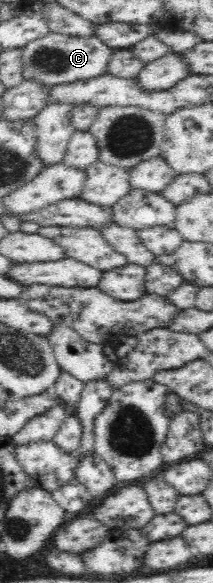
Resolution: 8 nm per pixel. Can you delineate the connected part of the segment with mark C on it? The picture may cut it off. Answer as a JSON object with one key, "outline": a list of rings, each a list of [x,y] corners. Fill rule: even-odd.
{"outline":[[[54,31],[47,32],[41,38],[31,40],[20,48],[23,79],[49,87],[106,74],[111,55],[114,54],[114,50],[95,35],[73,37]]]}

